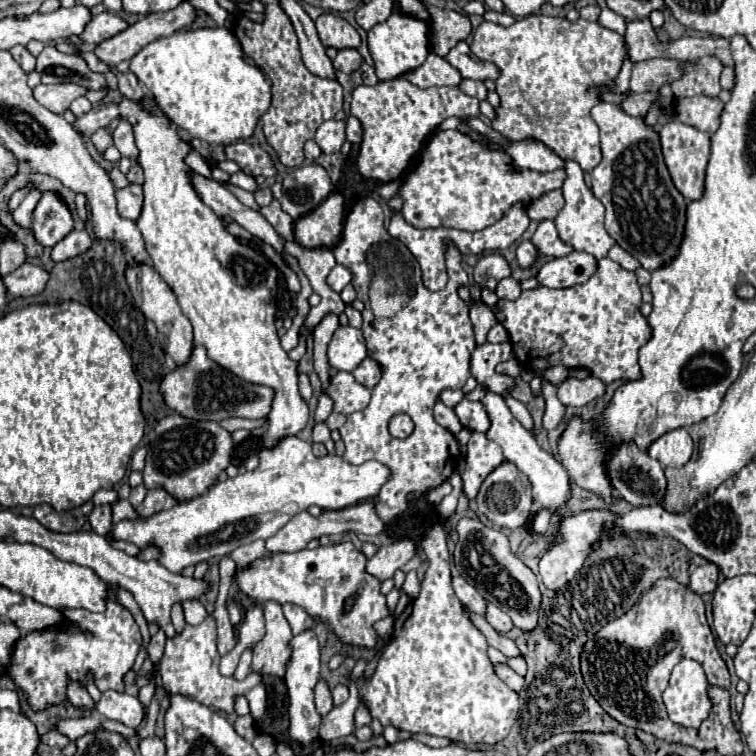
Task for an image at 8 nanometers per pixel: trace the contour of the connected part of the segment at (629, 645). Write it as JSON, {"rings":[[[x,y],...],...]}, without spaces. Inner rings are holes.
{"rings":[[[661,578],[653,584],[653,588],[641,594],[637,612],[633,606],[621,618],[615,618],[601,628],[595,638],[583,646],[581,674],[593,698],[617,722],[649,732],[659,740],[701,748],[699,732],[673,724],[661,700],[671,670],[681,658],[697,660],[711,684],[729,688],[729,672],[717,652],[701,596],[673,578]]]}

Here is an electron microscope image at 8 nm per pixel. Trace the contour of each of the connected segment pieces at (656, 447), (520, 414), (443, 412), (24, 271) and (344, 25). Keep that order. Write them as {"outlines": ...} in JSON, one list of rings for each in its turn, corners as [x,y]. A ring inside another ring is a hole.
{"outlines":[[[[685,428],[671,430],[649,446],[649,456],[659,460],[663,468],[683,466],[693,454],[693,440]]],[[[503,392],[501,394],[503,396],[503,400],[505,400],[505,404],[509,406],[509,410],[511,410],[511,414],[527,428],[527,430],[531,430],[533,428],[533,420],[531,420],[531,414],[527,412],[527,408],[519,402],[519,400],[515,400],[509,392]]],[[[441,400],[435,404],[435,420],[443,426],[443,428],[447,428],[451,434],[455,434],[457,436],[457,432],[461,432],[461,422],[459,422],[459,418],[457,418],[457,414],[453,412],[453,408],[447,408]]],[[[25,262],[17,270],[13,270],[11,274],[3,276],[1,280],[5,284],[7,296],[19,298],[19,296],[39,294],[45,288],[45,284],[47,284],[49,274],[41,266],[33,266],[29,262]]],[[[327,12],[327,14],[321,14],[315,24],[323,46],[333,46],[341,50],[341,48],[359,48],[361,44],[359,32],[341,16]]]]}

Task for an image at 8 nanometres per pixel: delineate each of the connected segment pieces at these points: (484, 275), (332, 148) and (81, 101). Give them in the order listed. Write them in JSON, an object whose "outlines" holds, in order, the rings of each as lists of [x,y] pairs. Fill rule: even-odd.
{"outlines":[[[[501,254],[483,256],[475,266],[475,282],[481,288],[489,288],[491,292],[495,292],[499,280],[507,276],[511,276],[511,270],[509,270],[507,260]]],[[[327,120],[317,128],[315,142],[323,150],[323,154],[335,154],[345,142],[345,122],[343,120]]],[[[77,98],[77,100],[71,102],[69,110],[71,110],[75,116],[83,116],[83,114],[87,114],[87,112],[91,110],[91,102],[89,102],[87,98]]]]}

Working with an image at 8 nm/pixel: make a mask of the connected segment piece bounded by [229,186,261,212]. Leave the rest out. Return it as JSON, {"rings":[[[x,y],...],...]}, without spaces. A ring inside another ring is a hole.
{"rings":[[[229,186],[229,190],[231,190],[231,192],[233,192],[233,194],[235,194],[235,196],[245,204],[245,206],[249,206],[251,210],[257,210],[257,212],[261,210],[259,204],[255,202],[255,198],[253,198],[251,192],[247,192],[247,190],[243,190],[243,188],[237,188],[237,186]]]}

